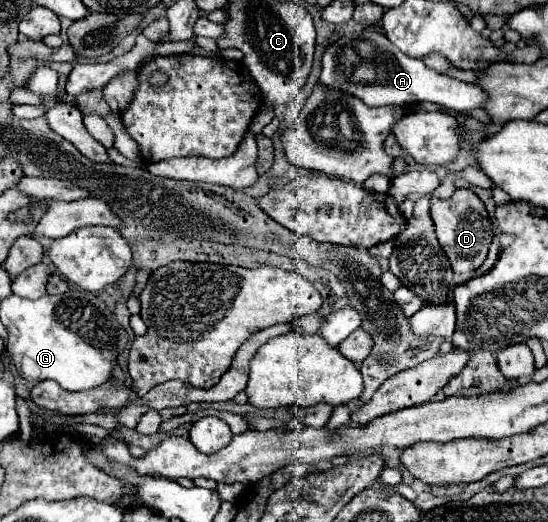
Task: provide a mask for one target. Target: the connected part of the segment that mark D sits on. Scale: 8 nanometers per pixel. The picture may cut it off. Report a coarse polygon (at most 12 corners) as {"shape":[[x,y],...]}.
{"shape":[[458,188],[432,198],[454,272],[474,272],[494,238],[484,202]]}

